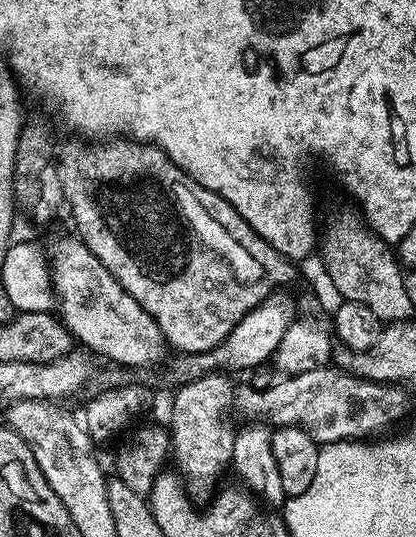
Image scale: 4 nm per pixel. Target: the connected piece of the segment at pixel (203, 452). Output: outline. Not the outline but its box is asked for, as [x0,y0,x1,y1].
[168,371,235,501]

